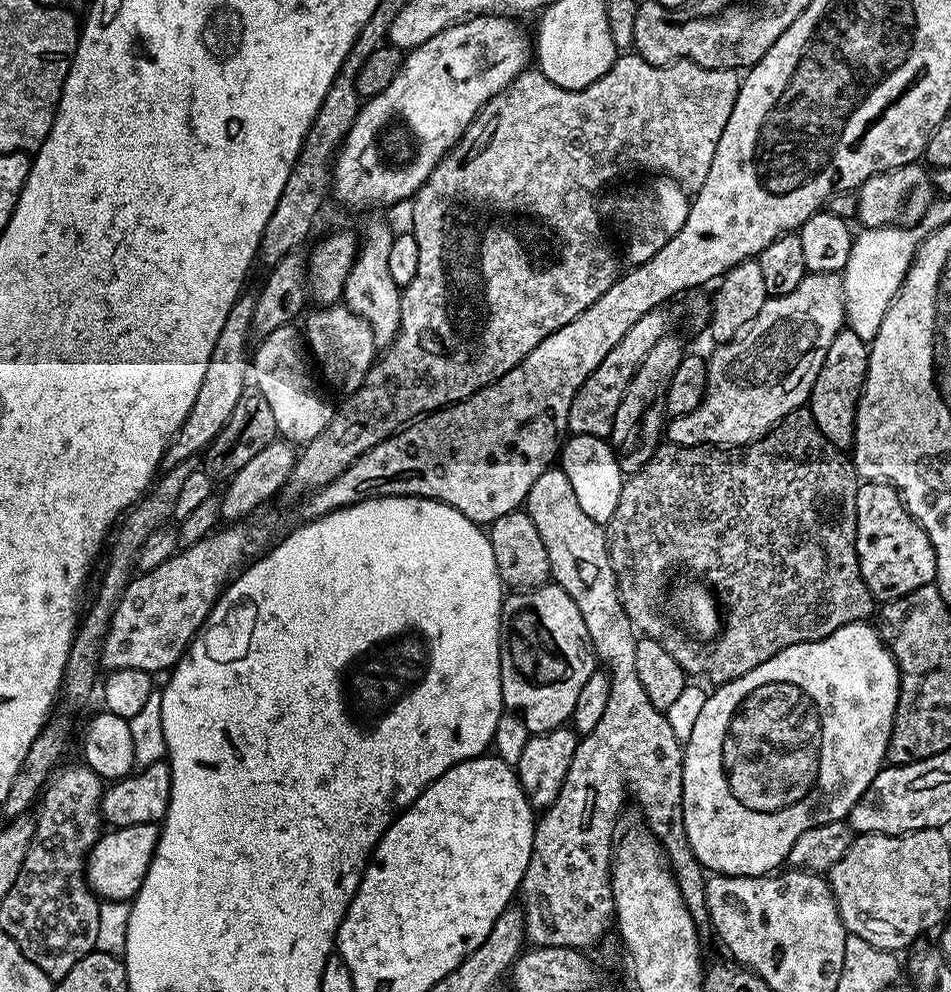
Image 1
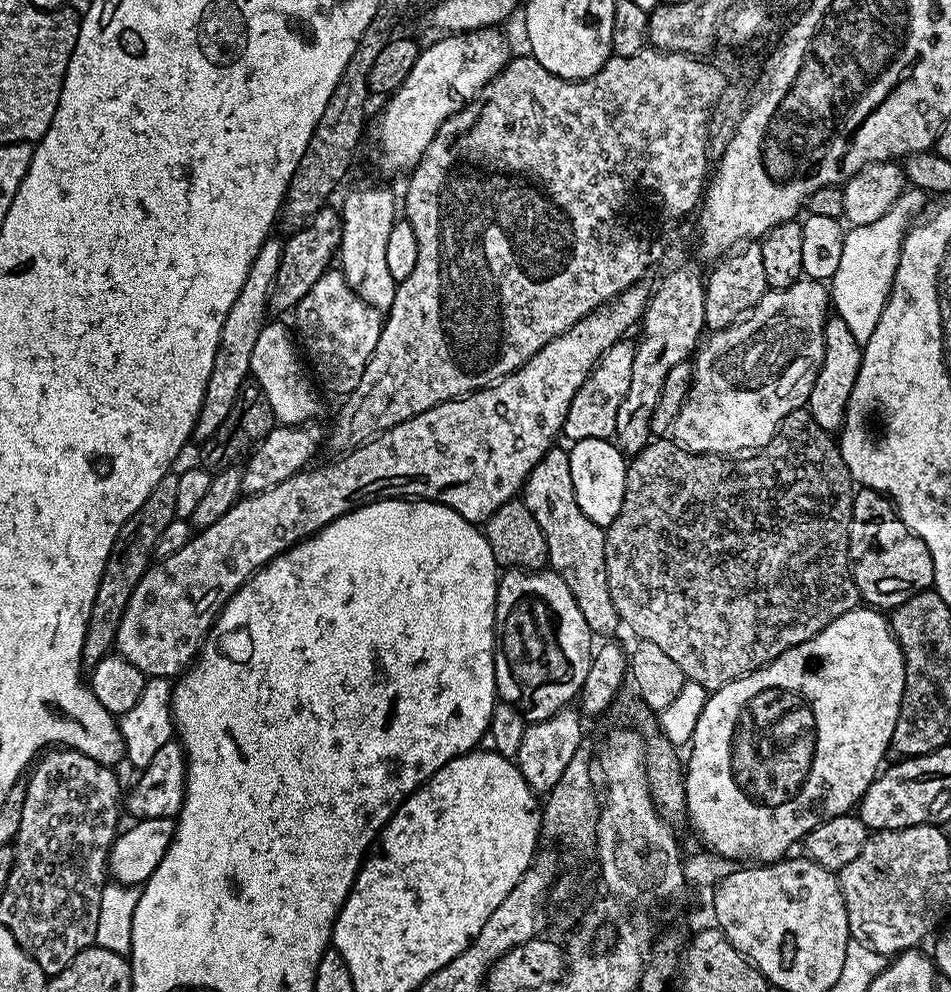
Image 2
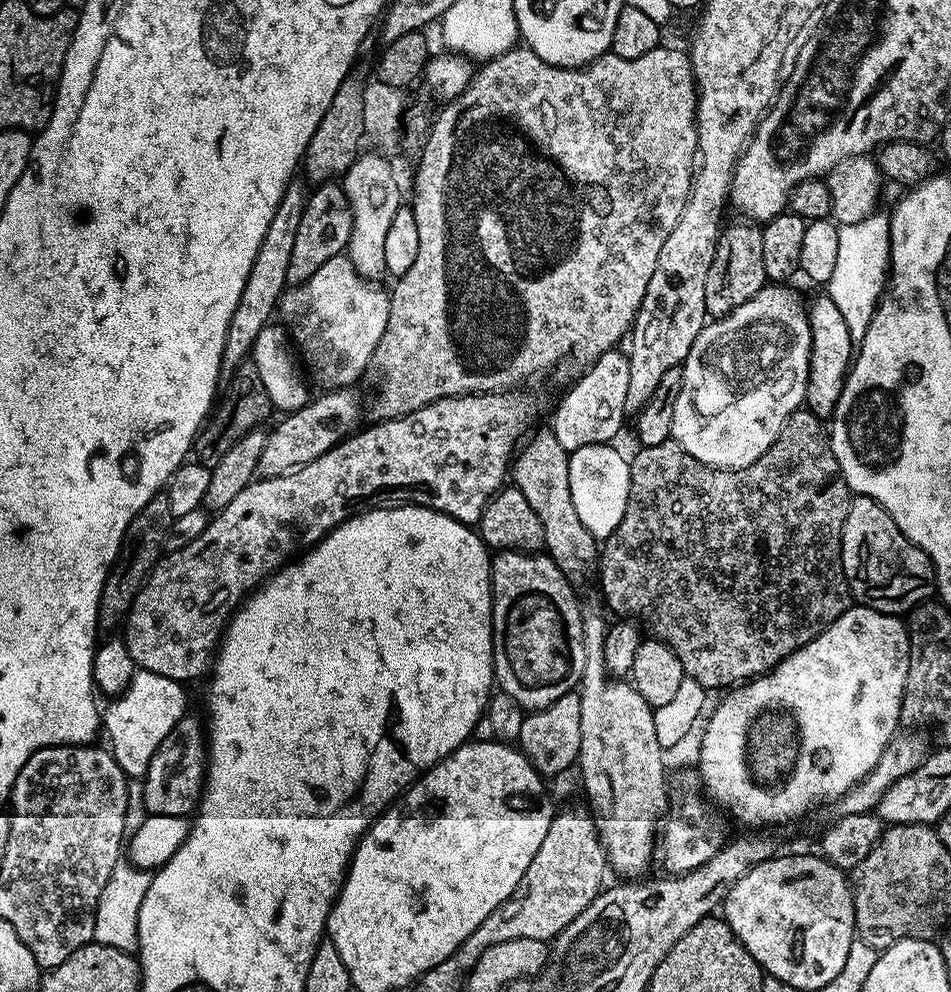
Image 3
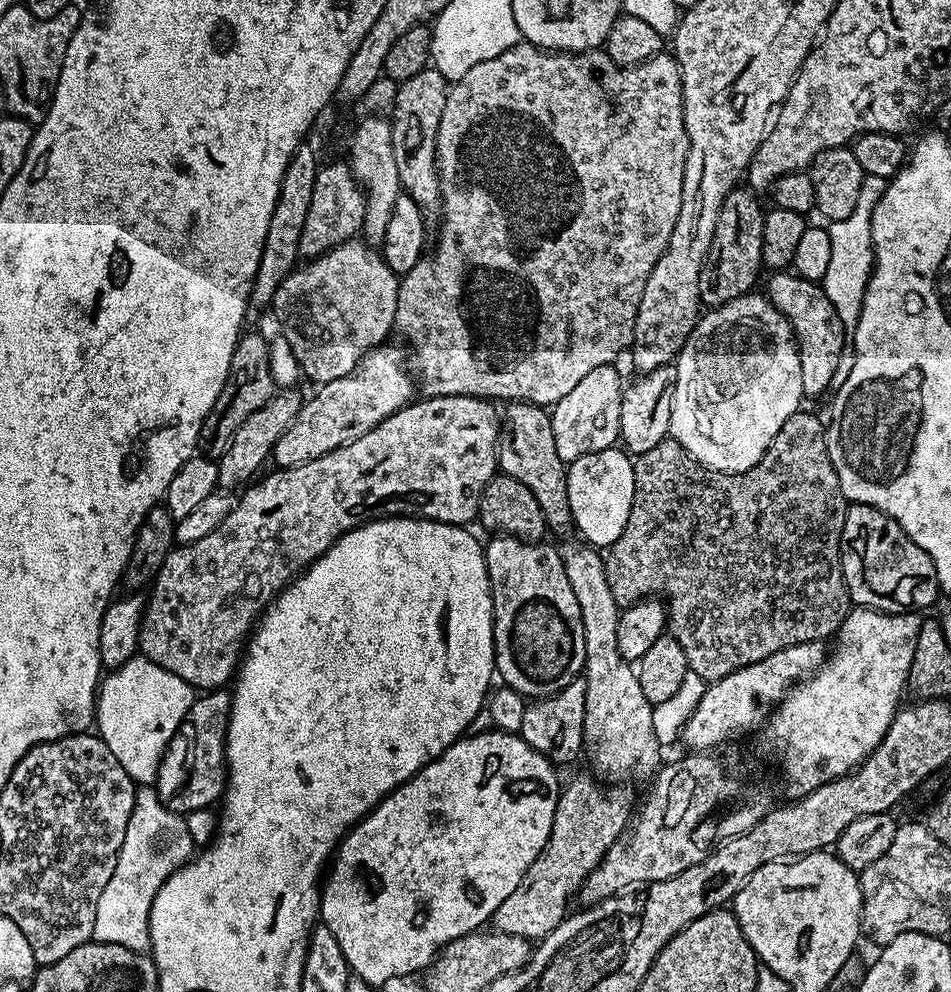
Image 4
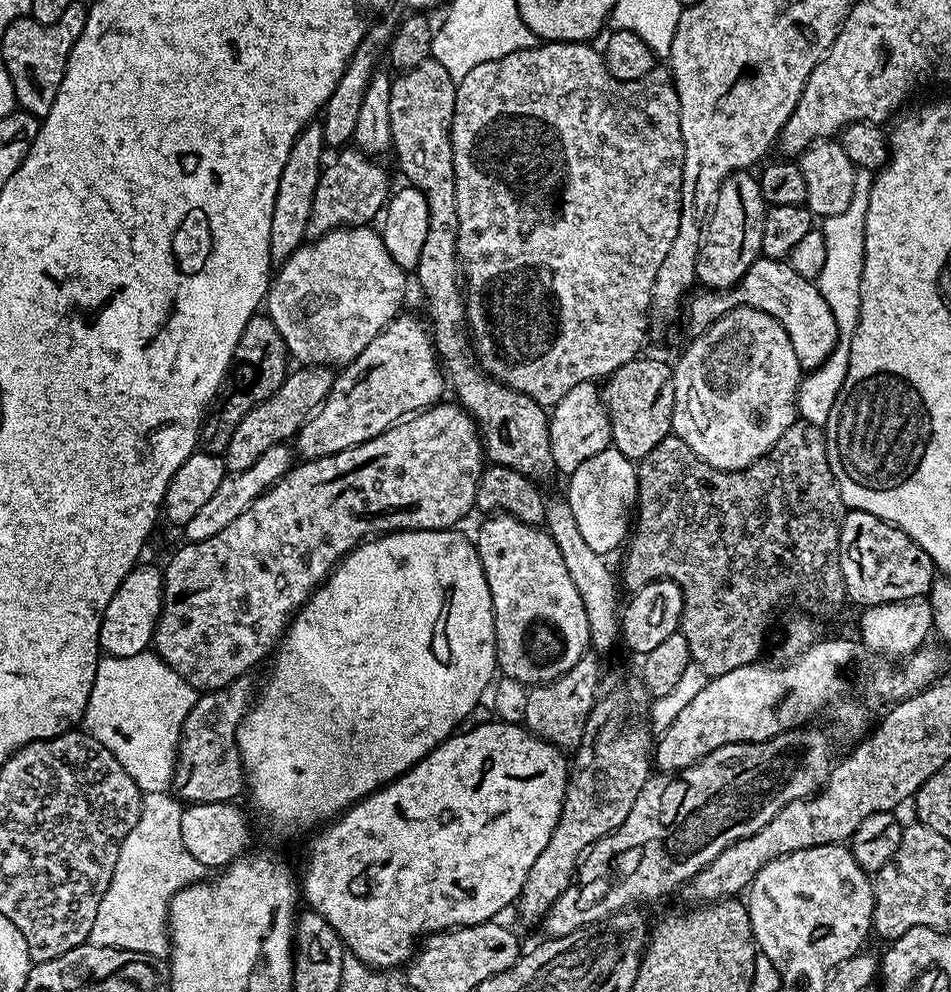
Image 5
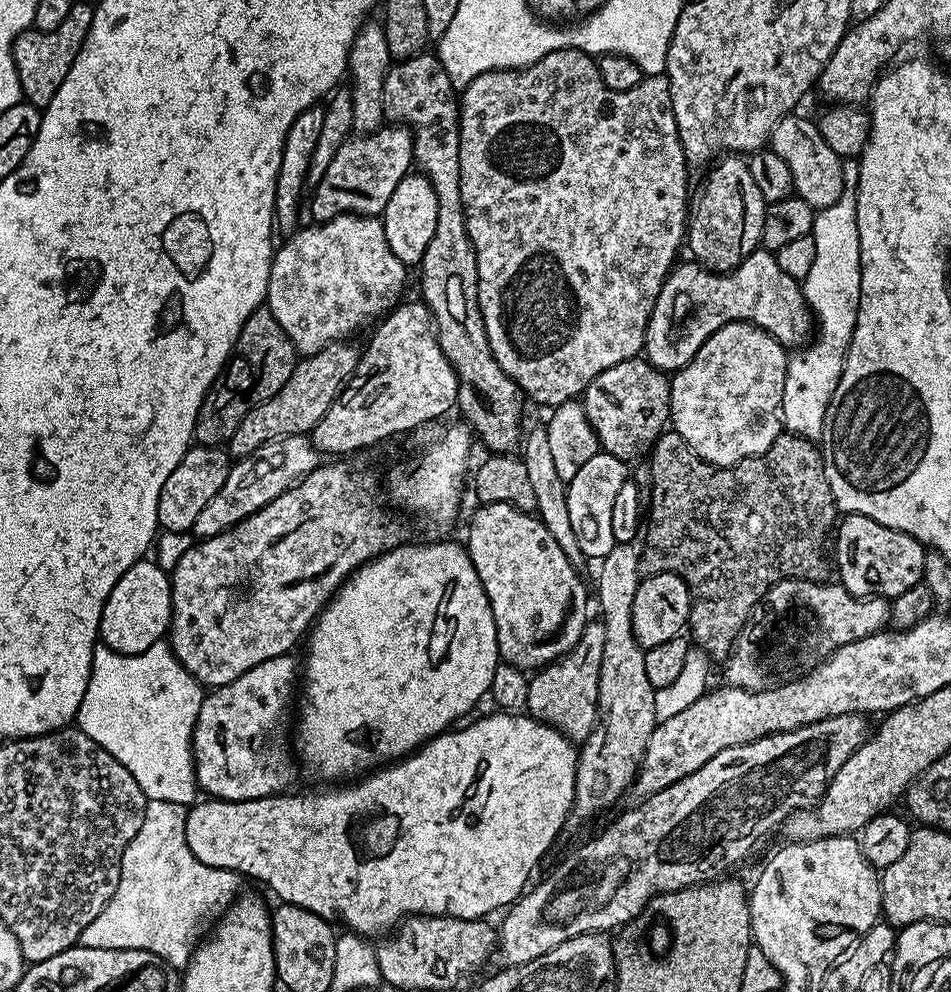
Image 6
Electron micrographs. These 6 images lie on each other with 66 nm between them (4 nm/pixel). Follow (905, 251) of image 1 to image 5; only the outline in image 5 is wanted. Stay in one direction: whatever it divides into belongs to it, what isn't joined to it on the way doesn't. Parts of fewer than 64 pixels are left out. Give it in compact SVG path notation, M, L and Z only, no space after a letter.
M859 169L854 182L854 194L850 198L850 206L842 210L842 214L823 217L822 231L826 238L826 266L822 266L822 274L818 281L822 298L830 302L830 310L834 310L834 322L838 322L840 341L836 344L835 359L846 362L850 358L850 346L860 321L860 283L864 273L864 231L866 230L866 206L870 198L870 190L874 172L870 169Z

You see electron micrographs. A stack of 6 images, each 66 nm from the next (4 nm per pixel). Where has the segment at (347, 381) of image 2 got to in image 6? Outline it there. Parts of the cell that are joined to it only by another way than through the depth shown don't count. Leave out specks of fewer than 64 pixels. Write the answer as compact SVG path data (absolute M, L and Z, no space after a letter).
M345 214L311 226L291 233L285 239L288 241L275 249L266 297L266 307L278 318L278 326L286 330L301 357L313 356L326 346L347 341L367 324L375 325L401 299L400 291L409 272L401 260L394 258L390 242L386 242L386 230L377 217Z

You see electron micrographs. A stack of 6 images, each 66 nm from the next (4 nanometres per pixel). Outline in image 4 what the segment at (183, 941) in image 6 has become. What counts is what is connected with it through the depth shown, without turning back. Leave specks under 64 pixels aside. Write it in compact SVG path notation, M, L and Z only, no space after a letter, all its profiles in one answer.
M141 784L134 794L134 810L130 810L130 822L126 822L126 838L122 838L122 850L116 859L114 874L98 898L98 910L94 918L92 940L98 944L117 944L126 946L135 952L147 953L150 948L150 910L154 898L163 884L172 877L172 873L193 859L194 842L188 833L188 821L181 813L172 812L158 798L152 784Z

